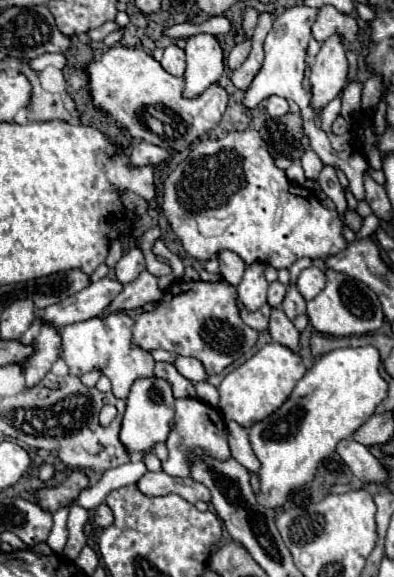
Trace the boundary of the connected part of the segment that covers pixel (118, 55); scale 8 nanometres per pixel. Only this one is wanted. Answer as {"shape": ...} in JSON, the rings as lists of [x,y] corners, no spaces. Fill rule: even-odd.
{"shape":[[[116,45],[106,49],[100,59],[86,65],[88,87],[92,103],[110,115],[122,129],[126,129],[134,139],[154,143],[164,149],[180,153],[190,147],[194,139],[214,129],[222,119],[222,107],[228,103],[228,95],[220,85],[212,85],[198,99],[190,101],[182,97],[182,77],[174,77],[162,69],[162,65],[142,49],[130,49]],[[146,117],[156,119],[162,125],[162,135],[146,123]]]}

